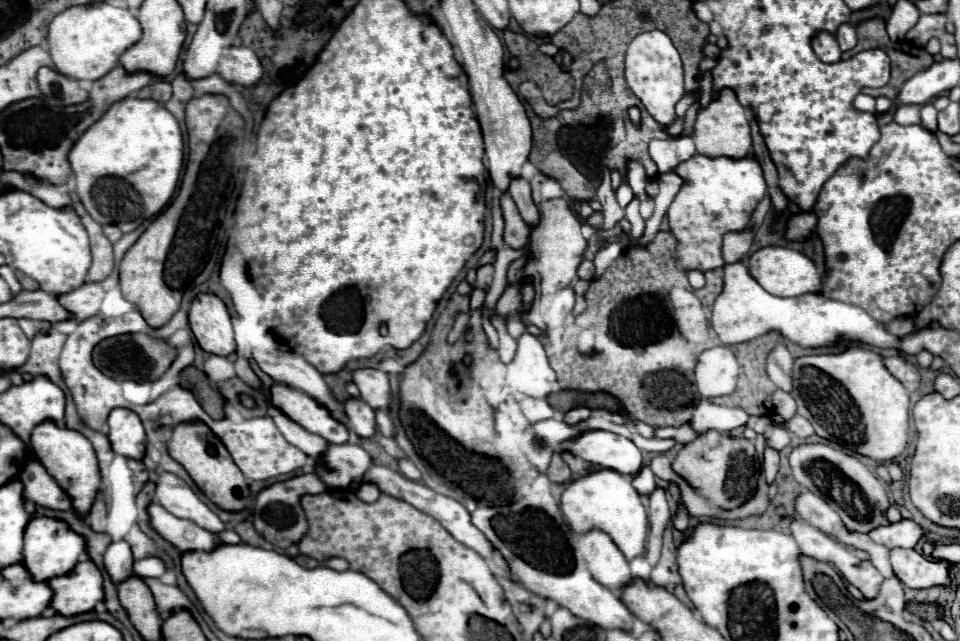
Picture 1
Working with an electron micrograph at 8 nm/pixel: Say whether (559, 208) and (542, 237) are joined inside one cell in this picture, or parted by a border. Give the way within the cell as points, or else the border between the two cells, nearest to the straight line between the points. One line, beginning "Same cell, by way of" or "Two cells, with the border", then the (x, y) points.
Same cell, by way of (549, 222)

